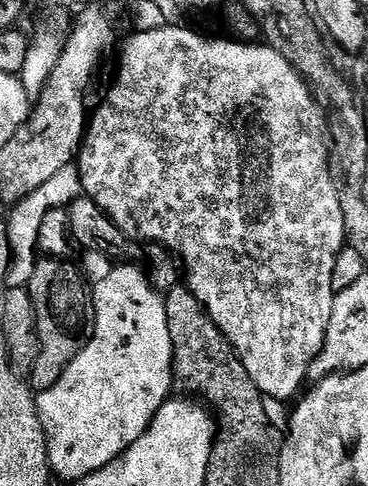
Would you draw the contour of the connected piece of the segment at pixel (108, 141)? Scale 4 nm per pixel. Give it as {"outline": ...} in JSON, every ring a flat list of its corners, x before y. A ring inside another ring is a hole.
{"outline":[[170,23,166,27,158,27,156,31,136,31,133,34,133,37,128,37,125,41,123,38,122,44,118,49,118,52,120,51,120,66,116,69,116,78,113,79,112,86,109,87,108,94,104,97,104,102,97,109,94,109,90,120,87,122,87,132,84,134,83,144,78,154,78,168,83,192,90,200,97,204,97,207,128,238,135,239,137,242,140,240,140,243,156,242,164,245,165,248,171,250,172,253,180,258,183,262,183,272,186,274,186,277,189,277,186,281,188,290,201,301,212,322,223,328,225,339,231,343,232,350,240,356,242,367,246,367,250,379,254,379,254,383,260,388,265,398,272,400,273,397,276,401,284,401,299,389,300,379,303,377,304,371,306,373,309,370,310,364,319,356,321,349,324,347,324,330,327,329,330,320,329,314,326,312,326,302,333,292,332,264,335,263,336,256,340,253,340,248,343,250,346,245,344,239,344,220,342,219,342,203,338,203,338,191,334,191,334,179,330,175,330,167,328,166,330,138,328,136,328,118,325,110,321,109,319,103,314,99,314,95,309,91,303,75,275,47,267,43,249,43,239,39,219,41,216,37,203,37,202,34,195,33,192,29,183,29,182,26,176,25,176,23]]}

